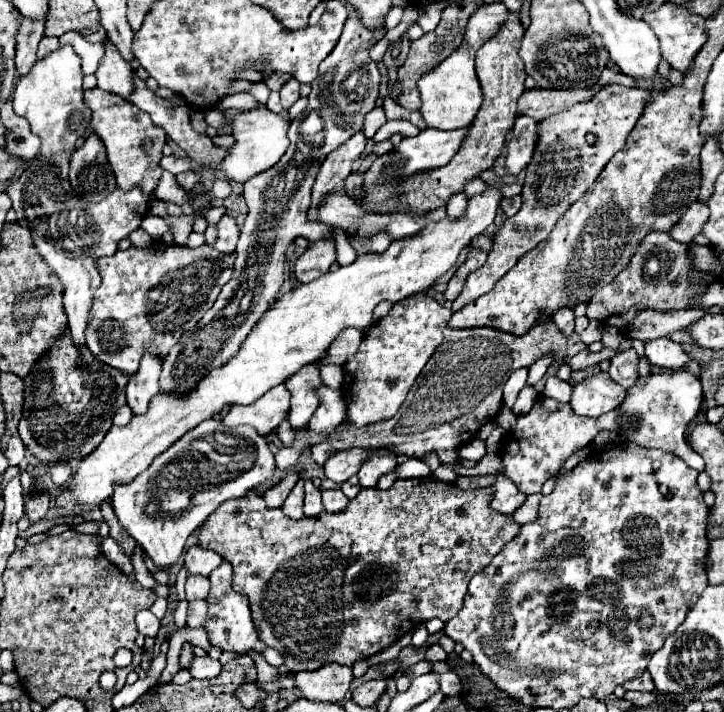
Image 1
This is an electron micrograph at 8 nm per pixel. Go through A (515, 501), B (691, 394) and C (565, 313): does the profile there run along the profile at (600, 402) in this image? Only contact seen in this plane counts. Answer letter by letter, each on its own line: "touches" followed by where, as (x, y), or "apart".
A: apart
B: touches (622, 400)
C: apart

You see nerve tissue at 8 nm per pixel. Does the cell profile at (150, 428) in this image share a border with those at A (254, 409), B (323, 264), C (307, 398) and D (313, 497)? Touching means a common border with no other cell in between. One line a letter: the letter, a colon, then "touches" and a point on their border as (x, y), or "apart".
A: touches (259, 397)
B: touches (316, 278)
C: touches (298, 370)
D: apart

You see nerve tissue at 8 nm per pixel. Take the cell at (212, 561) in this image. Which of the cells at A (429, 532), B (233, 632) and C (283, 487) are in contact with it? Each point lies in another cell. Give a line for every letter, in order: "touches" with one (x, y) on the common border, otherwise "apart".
A: touches (211, 550)
B: touches (215, 567)
C: apart

